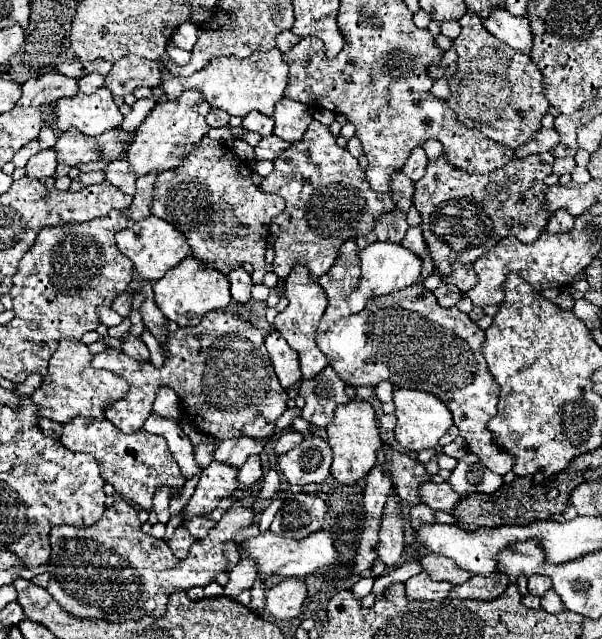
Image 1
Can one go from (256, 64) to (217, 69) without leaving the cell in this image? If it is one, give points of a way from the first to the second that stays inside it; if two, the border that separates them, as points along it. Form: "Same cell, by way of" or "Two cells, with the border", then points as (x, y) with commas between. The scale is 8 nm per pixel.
Same cell, by way of (236, 69)

